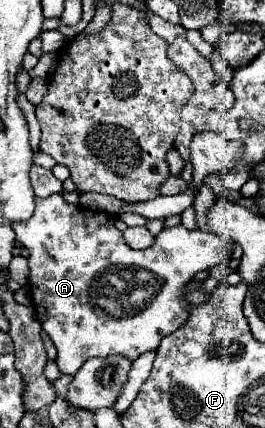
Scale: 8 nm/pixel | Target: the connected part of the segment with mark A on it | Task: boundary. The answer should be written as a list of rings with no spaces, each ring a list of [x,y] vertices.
[[[62,194],[36,198],[36,210],[30,220],[16,222],[16,240],[28,248],[30,292],[34,310],[42,328],[54,342],[58,356],[56,364],[62,374],[76,374],[88,358],[106,358],[110,354],[136,360],[144,352],[156,350],[160,340],[180,328],[190,316],[186,286],[202,270],[218,266],[230,250],[228,244],[214,234],[202,230],[188,230],[182,224],[164,228],[154,244],[146,250],[132,250],[126,246],[122,232],[114,226],[114,216],[98,210],[82,210],[78,204],[68,204]]]

